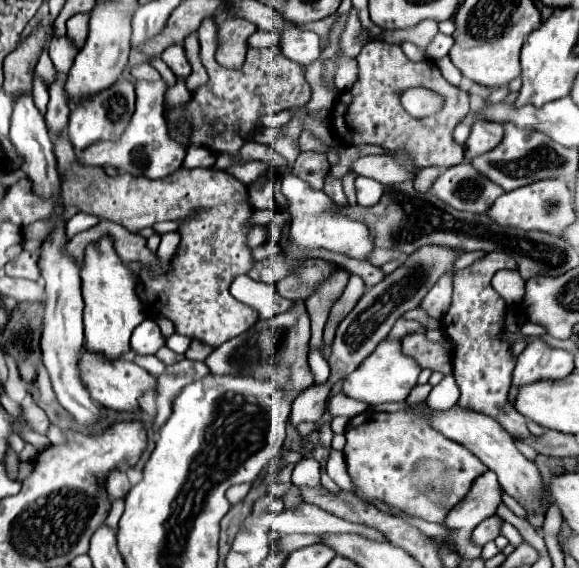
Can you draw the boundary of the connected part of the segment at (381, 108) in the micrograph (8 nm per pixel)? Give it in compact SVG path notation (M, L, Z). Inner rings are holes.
M370 41L358 55L358 67L360 75L356 83L352 85L352 89L340 93L340 99L334 105L334 115L330 119L332 129L340 141L350 145L374 143L390 147L392 151L402 149L412 155L412 161L418 167L434 165L440 169L448 169L464 161L464 147L460 147L460 143L454 141L452 131L458 123L464 121L464 117L470 111L468 93L450 85L432 61L412 63L410 59L406 59L400 45ZM408 87L424 87L442 95L444 97L442 117L440 113L436 117L424 119L410 117L400 105L400 93Z

